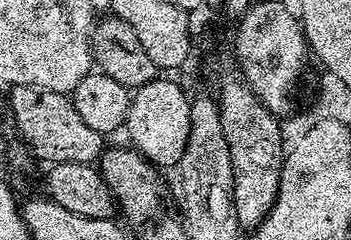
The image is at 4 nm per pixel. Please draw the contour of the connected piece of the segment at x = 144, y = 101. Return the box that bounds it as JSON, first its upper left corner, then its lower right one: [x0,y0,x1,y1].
[125,76,191,168]

